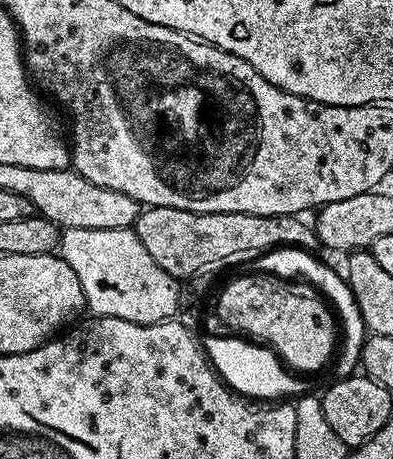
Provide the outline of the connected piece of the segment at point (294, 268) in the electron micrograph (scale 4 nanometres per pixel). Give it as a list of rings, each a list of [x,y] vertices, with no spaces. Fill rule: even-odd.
[[[283,246],[261,254],[256,258],[254,267],[257,267],[255,270],[261,274],[274,276],[284,281],[292,281],[294,277],[308,279],[321,290],[318,291],[333,305],[341,324],[346,325],[345,329],[343,325],[342,333],[343,336],[345,333],[347,343],[343,345],[336,363],[335,376],[337,378],[353,376],[359,366],[361,345],[366,336],[364,320],[361,317],[361,312],[358,311],[357,301],[353,297],[353,292],[350,291],[347,280],[341,274],[339,276],[330,266],[318,261],[314,256],[316,255],[309,250]]]

